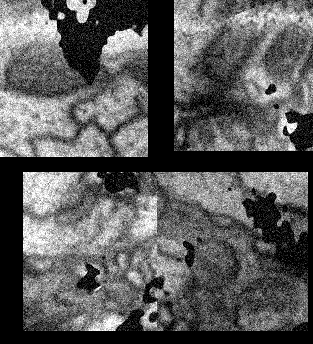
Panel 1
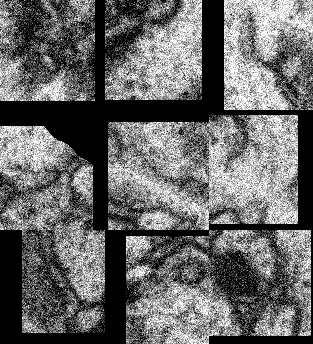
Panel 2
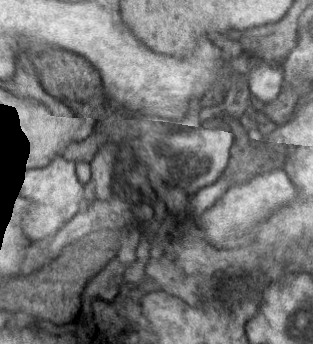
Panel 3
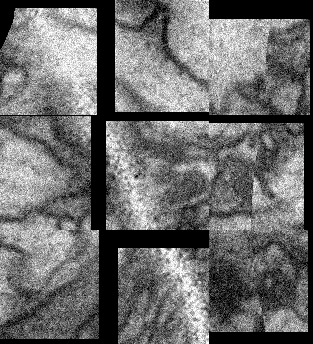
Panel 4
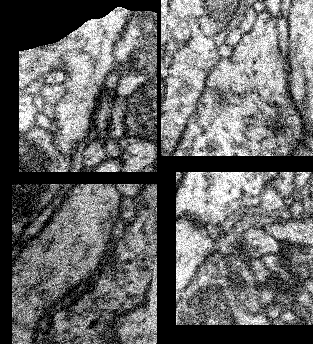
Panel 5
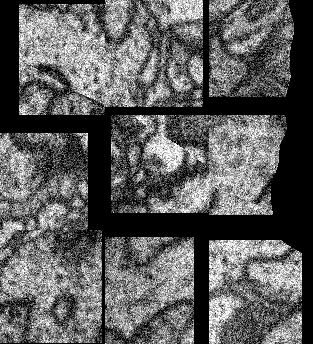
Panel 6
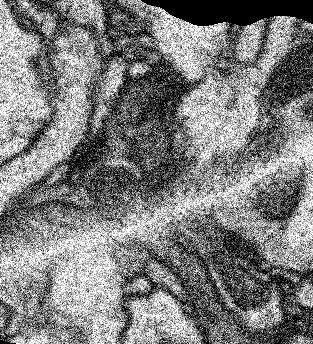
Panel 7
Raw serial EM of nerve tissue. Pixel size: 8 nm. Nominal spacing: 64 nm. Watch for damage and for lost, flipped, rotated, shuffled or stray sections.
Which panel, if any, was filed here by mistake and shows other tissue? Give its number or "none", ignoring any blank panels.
5

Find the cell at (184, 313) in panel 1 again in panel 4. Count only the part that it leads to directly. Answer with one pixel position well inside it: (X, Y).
(75, 206)

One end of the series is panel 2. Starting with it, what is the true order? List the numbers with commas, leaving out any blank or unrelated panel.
2, 6, 3, 4, 7, 1

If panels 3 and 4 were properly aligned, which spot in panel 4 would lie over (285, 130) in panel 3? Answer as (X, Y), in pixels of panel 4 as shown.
(297, 139)

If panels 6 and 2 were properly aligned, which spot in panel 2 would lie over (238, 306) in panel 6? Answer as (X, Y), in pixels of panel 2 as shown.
(257, 283)

